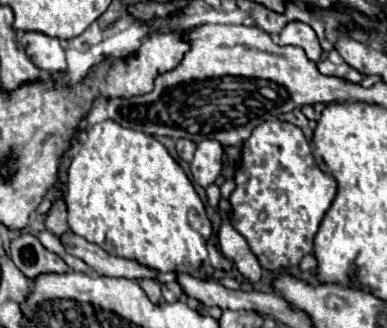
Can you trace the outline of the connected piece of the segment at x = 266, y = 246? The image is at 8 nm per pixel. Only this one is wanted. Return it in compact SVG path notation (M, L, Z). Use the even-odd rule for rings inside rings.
M265 121L253 129L251 137L243 143L241 149L241 163L235 171L235 191L229 197L231 225L247 239L263 269L273 273L287 271L289 267L299 265L299 261L313 251L313 237L325 211L331 207L335 193L337 181L317 167L303 131L287 121Z

